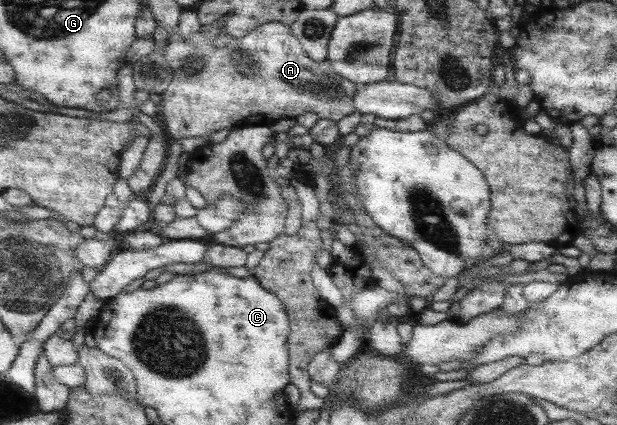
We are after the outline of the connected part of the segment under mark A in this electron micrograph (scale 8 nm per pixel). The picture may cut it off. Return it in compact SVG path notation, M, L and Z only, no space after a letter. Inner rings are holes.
M269 22L264 25L257 26L256 29L251 30L242 38L232 38L228 34L219 34L218 36L208 38L205 34L202 34L201 31L195 32L190 38L184 38L179 34L175 34L175 36L170 36L166 41L166 47L164 47L164 51L161 53L174 70L174 79L161 94L162 101L159 107L159 116L164 119L164 126L166 126L165 133L170 134L172 140L197 137L204 138L206 135L211 135L213 132L218 132L224 129L232 130L248 126L270 126L281 118L294 119L304 113L314 113L317 114L320 119L336 122L355 111L353 98L357 93L356 85L353 82L338 76L338 74L332 70L332 67L327 60L312 60L312 58L306 54L306 51L303 50L301 42L291 33L291 28L282 23Z

